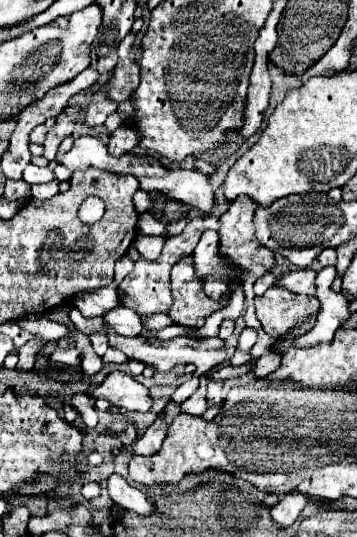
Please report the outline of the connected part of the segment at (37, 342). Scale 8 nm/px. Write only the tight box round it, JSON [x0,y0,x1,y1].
[16,336,44,372]

